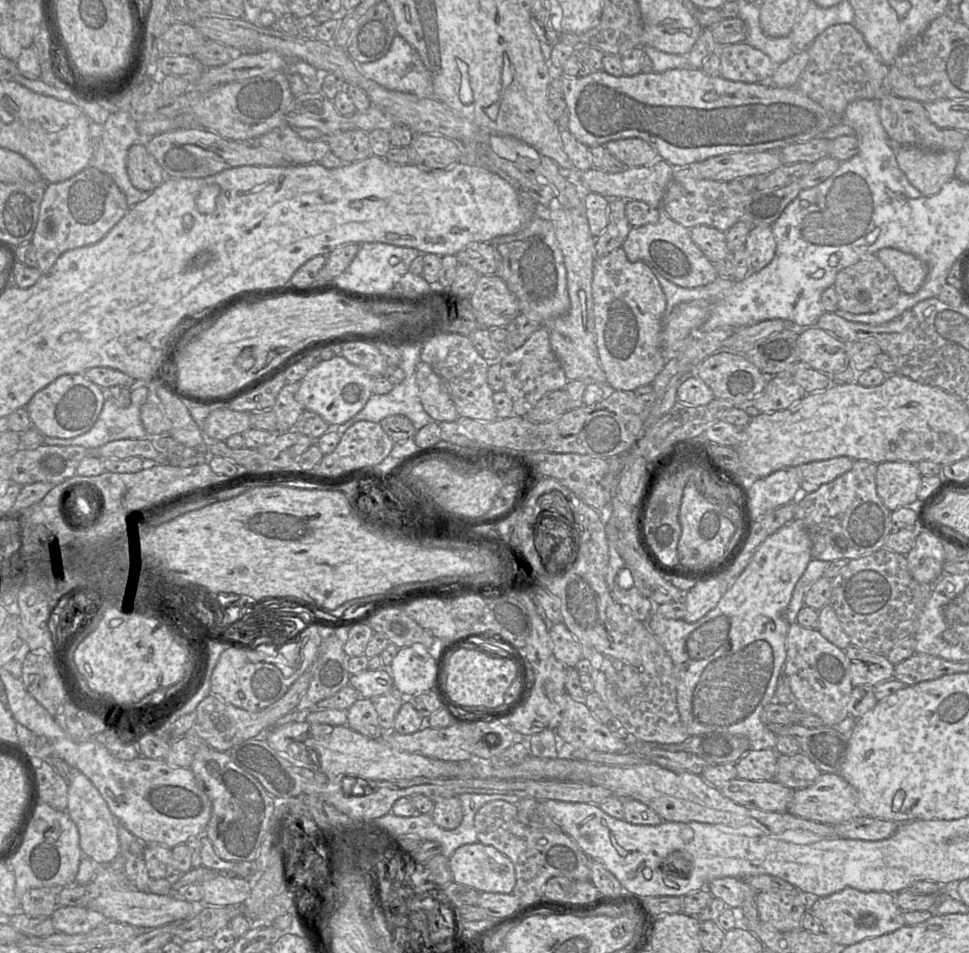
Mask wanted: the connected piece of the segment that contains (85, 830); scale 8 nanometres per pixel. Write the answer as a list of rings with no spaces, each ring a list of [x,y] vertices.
[[[72,768],[72,781],[68,787],[69,817],[76,824],[83,856],[97,865],[110,865],[119,855],[117,820],[92,782],[80,771]]]

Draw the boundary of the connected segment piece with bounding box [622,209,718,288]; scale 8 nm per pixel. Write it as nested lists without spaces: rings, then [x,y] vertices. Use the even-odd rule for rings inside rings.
[[[662,209],[657,223],[631,227],[622,247],[631,262],[647,260],[664,278],[680,287],[696,288],[718,278],[714,264],[692,240],[690,229],[672,220]]]

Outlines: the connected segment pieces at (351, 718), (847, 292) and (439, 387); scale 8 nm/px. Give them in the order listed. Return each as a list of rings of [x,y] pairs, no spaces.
[[[368,698],[359,699],[347,710],[346,725],[352,730],[370,738],[382,738],[384,730],[379,724],[378,714]]]
[[[876,254],[863,257],[857,263],[839,271],[833,287],[838,295],[838,309],[852,314],[875,313],[892,307],[901,294],[894,275]]]
[[[423,361],[416,365],[416,383],[421,404],[434,421],[457,420],[458,414],[447,384]]]

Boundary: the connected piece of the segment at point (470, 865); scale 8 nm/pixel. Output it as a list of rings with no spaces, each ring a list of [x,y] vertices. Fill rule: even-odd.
[[[480,842],[457,848],[449,858],[452,881],[469,886],[477,892],[510,894],[516,882],[512,861],[499,850]]]

